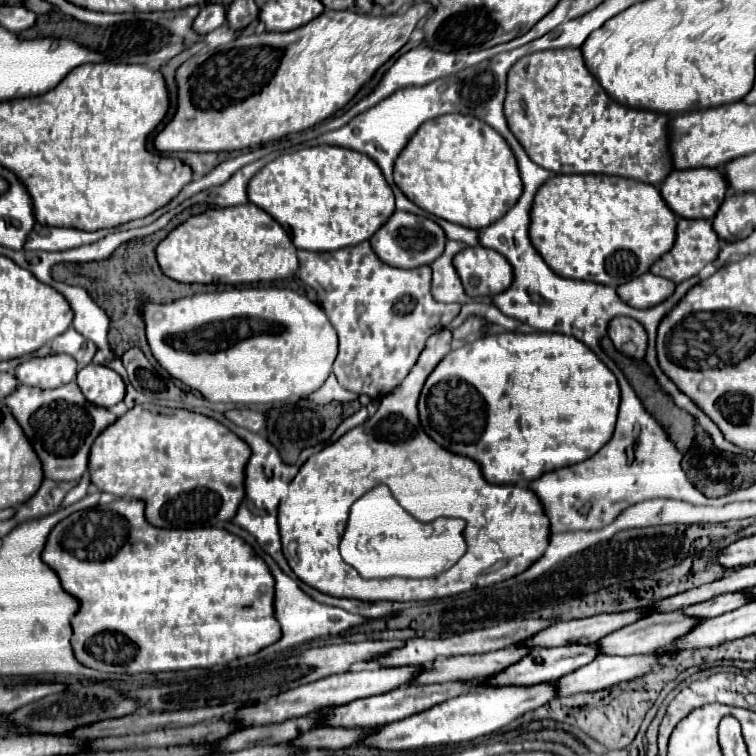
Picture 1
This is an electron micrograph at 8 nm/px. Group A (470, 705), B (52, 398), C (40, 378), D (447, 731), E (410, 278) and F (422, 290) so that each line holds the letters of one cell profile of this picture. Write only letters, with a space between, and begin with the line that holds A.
A D
B
C
E F

